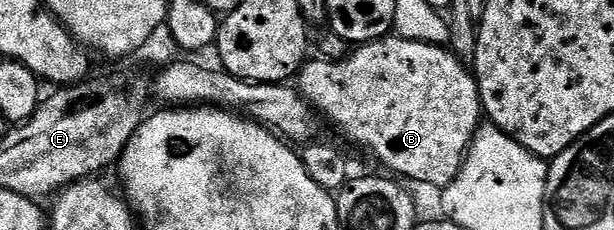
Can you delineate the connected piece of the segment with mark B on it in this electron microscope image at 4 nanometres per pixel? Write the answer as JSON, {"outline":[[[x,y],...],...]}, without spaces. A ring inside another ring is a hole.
{"outline":[[[388,35],[382,37],[380,41],[369,41],[365,45],[358,46],[354,51],[349,52],[347,57],[339,61],[326,59],[308,60],[297,74],[297,88],[303,94],[304,99],[311,104],[312,109],[318,111],[322,116],[324,113],[353,144],[360,145],[363,149],[368,149],[385,168],[392,169],[392,171],[387,171],[392,174],[400,173],[400,175],[395,175],[400,178],[408,177],[411,181],[420,181],[423,185],[445,187],[449,183],[453,183],[453,179],[457,179],[457,175],[463,166],[463,158],[467,155],[467,149],[471,146],[471,141],[475,138],[475,132],[477,132],[485,117],[474,72],[468,66],[466,69],[449,50],[450,48],[441,45],[430,45],[420,41],[410,41],[398,35]]]}

